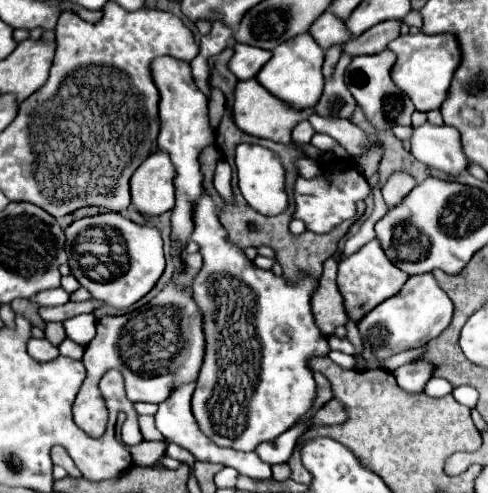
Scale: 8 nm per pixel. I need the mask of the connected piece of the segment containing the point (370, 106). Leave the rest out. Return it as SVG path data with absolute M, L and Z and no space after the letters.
M383 50L379 54L369 54L369 56L355 56L345 74L345 84L347 84L349 92L353 94L357 104L363 108L367 120L375 126L375 130L389 130L395 124L411 126L411 114L415 110L413 102L409 100L409 96L403 90L399 90L395 86L395 82L389 76L391 68L395 64L395 58L397 56L391 50Z

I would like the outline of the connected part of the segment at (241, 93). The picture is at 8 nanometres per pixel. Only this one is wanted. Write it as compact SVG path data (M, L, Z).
M255 78L253 80L245 80L239 82L235 88L235 104L233 104L233 116L235 116L235 124L257 138L269 138L281 144L289 144L291 142L291 130L301 122L307 120L315 110L307 108L305 112L297 112L297 108L289 108L283 100L277 100L269 90L265 90Z

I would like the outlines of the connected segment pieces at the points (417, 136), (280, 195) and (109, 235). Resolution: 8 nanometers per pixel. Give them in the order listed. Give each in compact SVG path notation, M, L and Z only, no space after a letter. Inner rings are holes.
M421 124L411 134L411 154L431 168L439 168L447 174L461 174L467 166L459 132L451 126Z
M239 144L239 148L236 148L235 164L240 191L249 206L253 206L265 216L281 214L289 206L285 192L285 166L273 150L263 148L259 144Z
M105 212L105 214L87 216L87 218L79 218L79 220L71 222L65 228L65 250L69 254L67 264L71 268L71 274L79 280L79 284L83 288L87 288L93 298L103 300L105 304L115 306L115 308L127 308L127 306L135 304L139 298L143 298L155 286L155 282L161 278L161 274L165 270L163 240L161 240L159 230L151 228L151 226L135 224L119 212ZM83 256L91 256L93 262L77 262Z

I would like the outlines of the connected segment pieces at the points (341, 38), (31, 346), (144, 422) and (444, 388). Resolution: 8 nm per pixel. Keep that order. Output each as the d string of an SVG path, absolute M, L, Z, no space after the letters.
M323 12L321 18L315 20L315 24L311 26L309 34L317 40L317 44L323 50L329 50L331 46L345 46L349 40L353 40L355 36L349 32L349 28L345 26L345 20L337 18L333 12Z
M31 338L31 342L27 344L27 350L29 354L39 360L39 362L45 362L45 360L53 360L59 356L59 350L57 346L53 346L49 340L37 340L37 338Z
M139 416L139 428L141 428L141 434L145 440L163 440L163 436L161 436L161 432L157 432L151 416Z
M431 378L425 386L425 394L433 396L433 398L441 398L441 396L447 396L451 392L453 392L453 386L443 378Z

